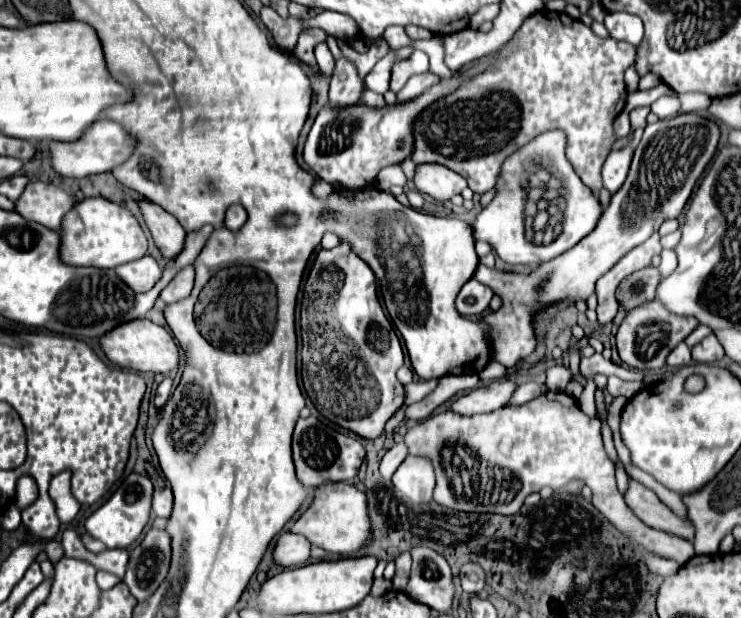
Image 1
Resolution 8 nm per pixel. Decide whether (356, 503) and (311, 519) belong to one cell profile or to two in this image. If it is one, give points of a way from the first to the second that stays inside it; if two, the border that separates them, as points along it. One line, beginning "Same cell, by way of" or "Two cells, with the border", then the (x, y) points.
Same cell, by way of (334, 521)

